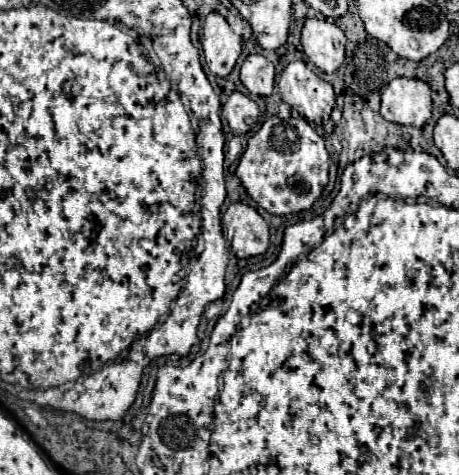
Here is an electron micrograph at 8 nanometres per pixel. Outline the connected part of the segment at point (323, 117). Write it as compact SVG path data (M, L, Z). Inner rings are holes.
M303 59L293 61L283 69L277 85L281 99L309 123L321 125L329 119L335 105L333 87L315 75Z

